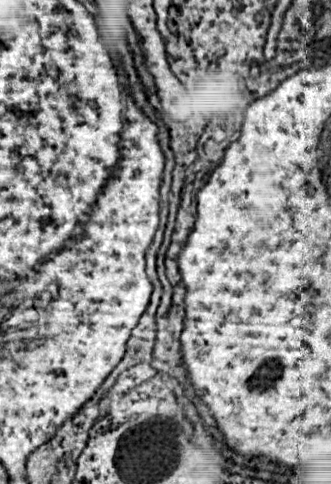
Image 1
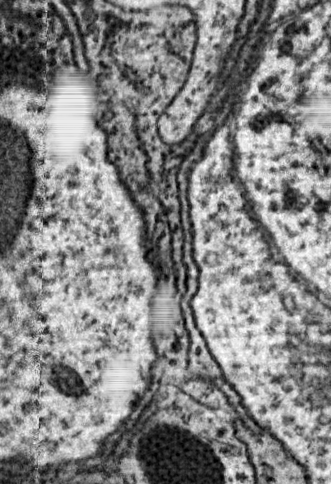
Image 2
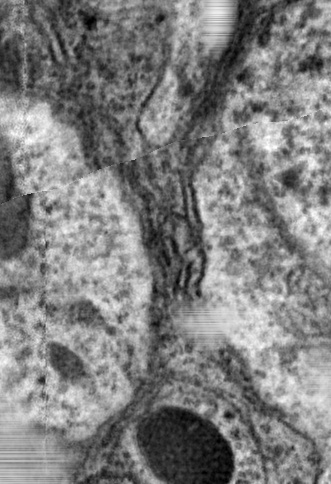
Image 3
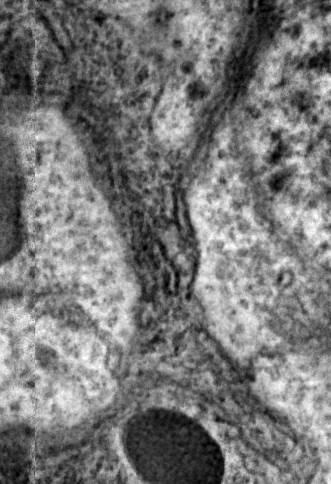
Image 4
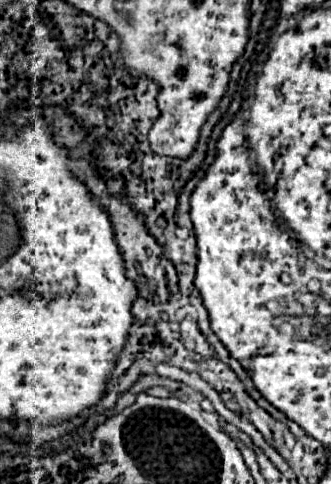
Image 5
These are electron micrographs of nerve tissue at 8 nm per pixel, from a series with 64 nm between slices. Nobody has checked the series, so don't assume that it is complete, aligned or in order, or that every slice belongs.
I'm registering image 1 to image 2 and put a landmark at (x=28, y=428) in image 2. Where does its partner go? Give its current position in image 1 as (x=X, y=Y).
(x=309, y=417)

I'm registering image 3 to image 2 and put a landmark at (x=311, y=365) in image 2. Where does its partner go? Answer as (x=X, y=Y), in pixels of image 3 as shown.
(x=317, y=347)

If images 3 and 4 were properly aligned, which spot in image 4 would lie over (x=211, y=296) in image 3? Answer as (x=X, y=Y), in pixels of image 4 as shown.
(x=200, y=300)

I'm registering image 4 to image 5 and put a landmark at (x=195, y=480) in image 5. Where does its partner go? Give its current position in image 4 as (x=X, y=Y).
(x=195, y=480)

